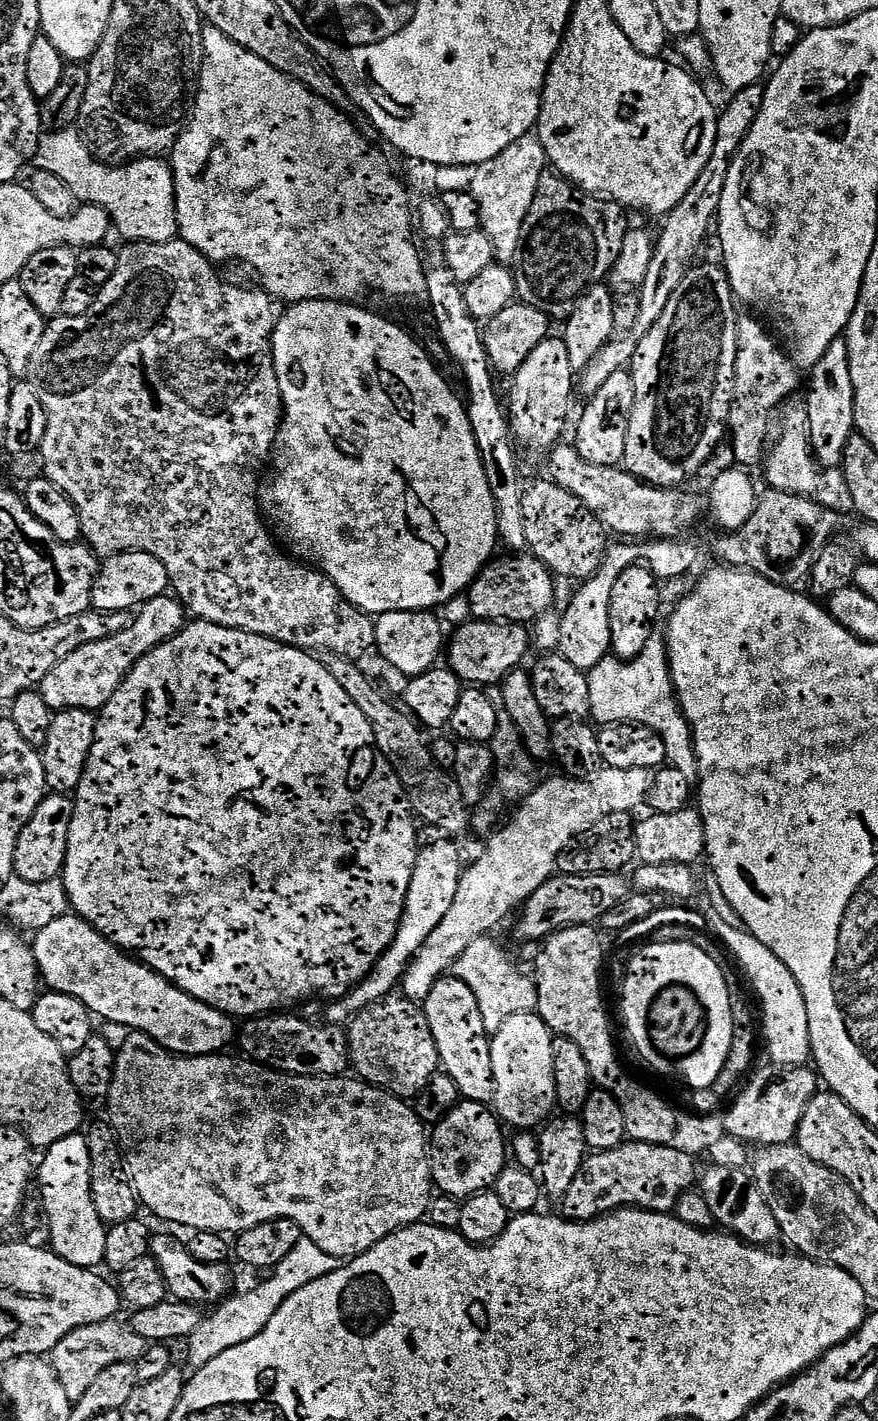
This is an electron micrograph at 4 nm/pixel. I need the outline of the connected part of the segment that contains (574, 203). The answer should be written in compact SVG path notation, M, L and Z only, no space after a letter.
M546 170L542 178L538 178L538 194L534 194L530 214L526 214L526 222L522 222L522 242L518 242L514 261L519 303L534 306L549 318L567 317L585 290L609 279L614 262L618 262L618 254L622 254L622 242L630 231L628 216L629 213L617 200L605 200L602 196L584 192L559 172Z

